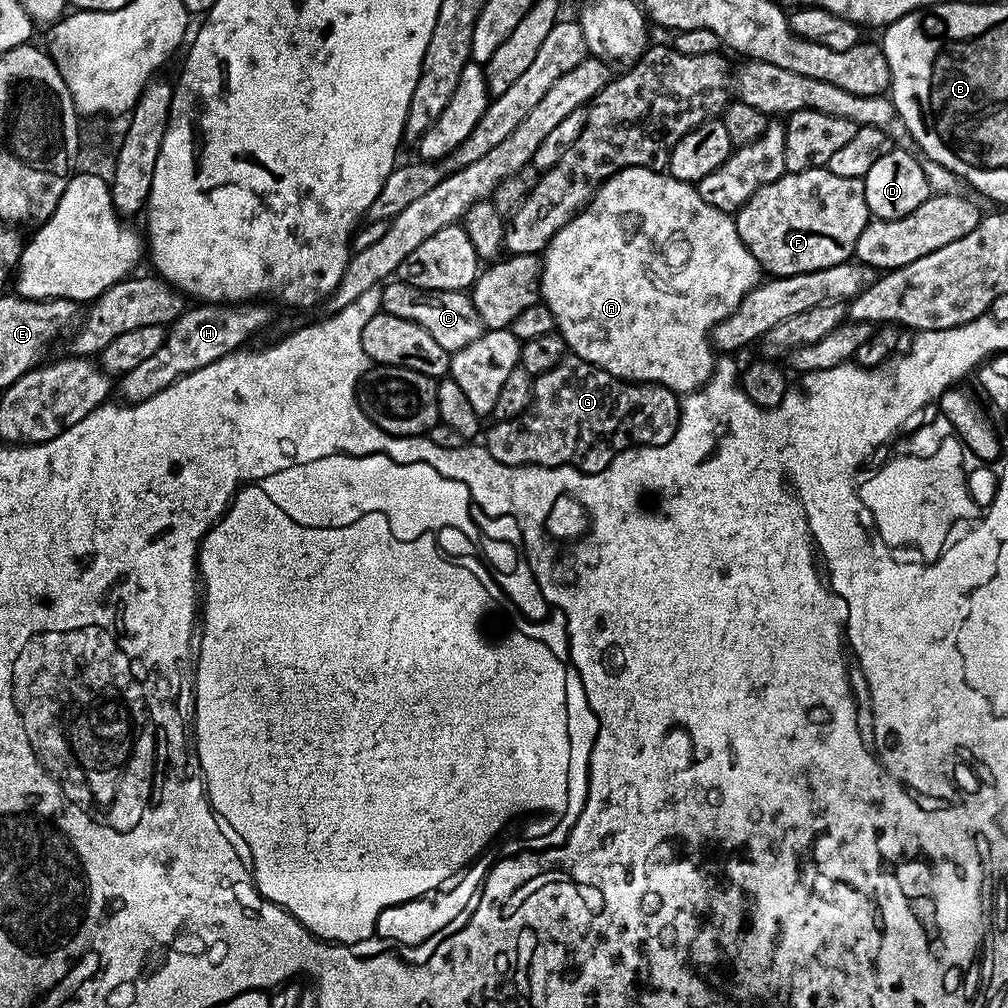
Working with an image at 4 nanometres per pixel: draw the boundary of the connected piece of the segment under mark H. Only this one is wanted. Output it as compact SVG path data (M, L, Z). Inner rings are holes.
M245 302L235 306L227 304L201 303L200 308L189 307L177 320L172 321L166 332L166 339L163 346L156 353L146 358L139 366L134 366L125 376L119 377L118 396L121 401L137 404L170 386L175 380L181 380L186 374L194 370L202 370L202 366L210 366L210 362L218 362L218 358L228 356L232 352L243 349L244 344L255 332L260 332L272 320L272 312L267 308L269 305L264 302Z

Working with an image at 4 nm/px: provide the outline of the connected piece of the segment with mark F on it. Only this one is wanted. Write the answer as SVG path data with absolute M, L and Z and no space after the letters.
M828 167L811 168L801 172L785 172L774 182L759 188L734 214L738 238L754 254L761 269L769 277L806 274L826 270L826 266L849 263L855 257L858 238L866 230L870 213L866 206L864 181L858 178L841 178L830 174Z

